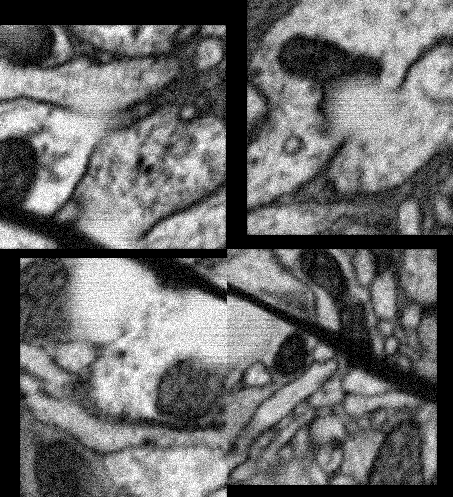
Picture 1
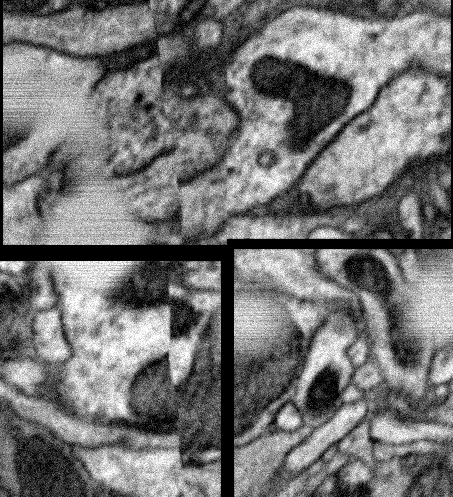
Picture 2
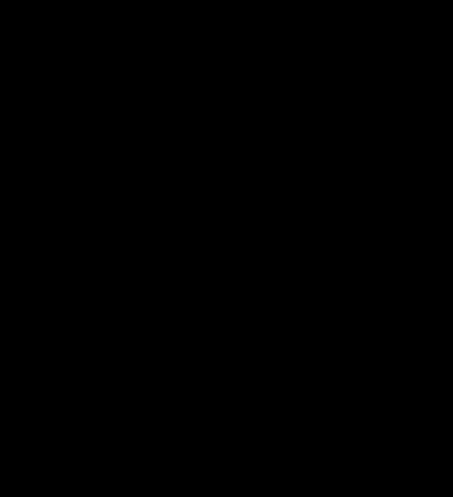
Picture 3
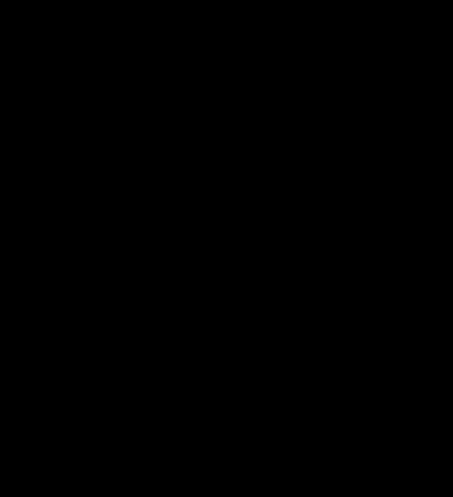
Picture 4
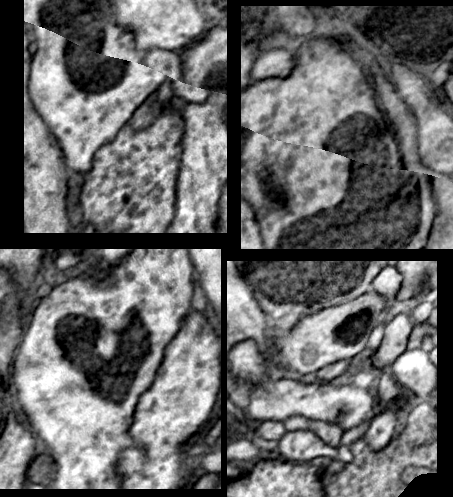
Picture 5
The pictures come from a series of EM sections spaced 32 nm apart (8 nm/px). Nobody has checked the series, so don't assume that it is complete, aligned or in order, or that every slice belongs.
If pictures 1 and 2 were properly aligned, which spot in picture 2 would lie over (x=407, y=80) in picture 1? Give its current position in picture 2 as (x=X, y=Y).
(x=378, y=101)

